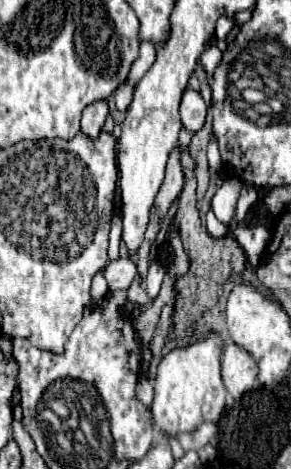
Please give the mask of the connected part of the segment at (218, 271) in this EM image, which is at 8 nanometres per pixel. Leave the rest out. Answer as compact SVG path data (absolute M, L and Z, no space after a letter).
M180 147L180 165L182 165L182 171L184 171L184 187L182 187L180 197L178 197L180 203L178 203L178 211L176 211L176 217L174 217L174 225L178 229L180 239L182 239L182 247L184 247L186 255L190 257L190 269L188 269L188 273L176 277L176 281L174 281L174 293L176 293L174 325L172 325L172 331L168 333L168 341L174 341L174 339L180 339L180 337L188 335L196 317L202 315L204 309L208 309L216 303L228 275L232 271L240 273L244 269L244 263L246 263L246 257L244 257L244 253L242 253L242 249L240 249L240 245L236 243L234 237L226 235L224 239L212 239L206 231L202 231L200 215L198 215L198 209L196 209L194 161L190 159L186 147Z

